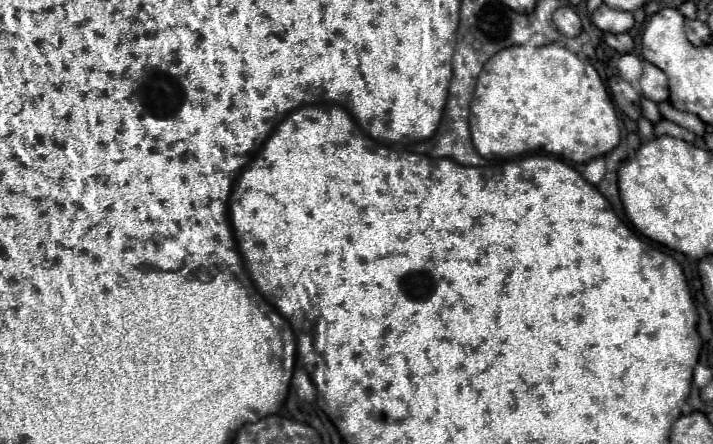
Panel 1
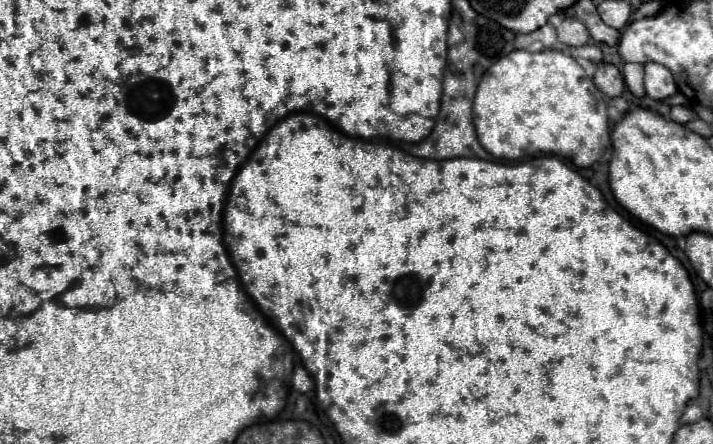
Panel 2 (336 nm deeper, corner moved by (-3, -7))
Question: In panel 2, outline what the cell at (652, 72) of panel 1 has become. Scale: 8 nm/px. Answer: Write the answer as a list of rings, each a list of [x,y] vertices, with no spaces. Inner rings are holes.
[[[655,62],[645,64],[645,90],[647,96],[651,96],[653,100],[665,100],[677,94],[677,86],[673,82],[671,72]]]

